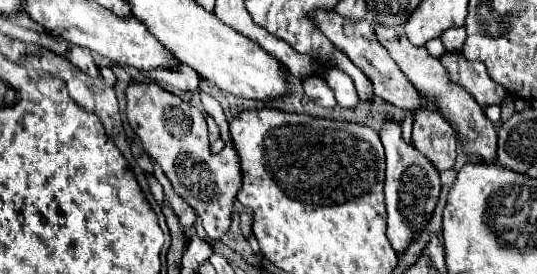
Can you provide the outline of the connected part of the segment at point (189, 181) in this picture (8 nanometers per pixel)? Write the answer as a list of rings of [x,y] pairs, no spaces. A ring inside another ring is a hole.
[[[130,81],[126,87],[126,117],[144,151],[164,169],[176,193],[194,207],[206,235],[210,239],[220,239],[228,231],[232,203],[240,189],[242,173],[240,167],[224,165],[222,155],[210,153],[204,115],[158,83]]]

